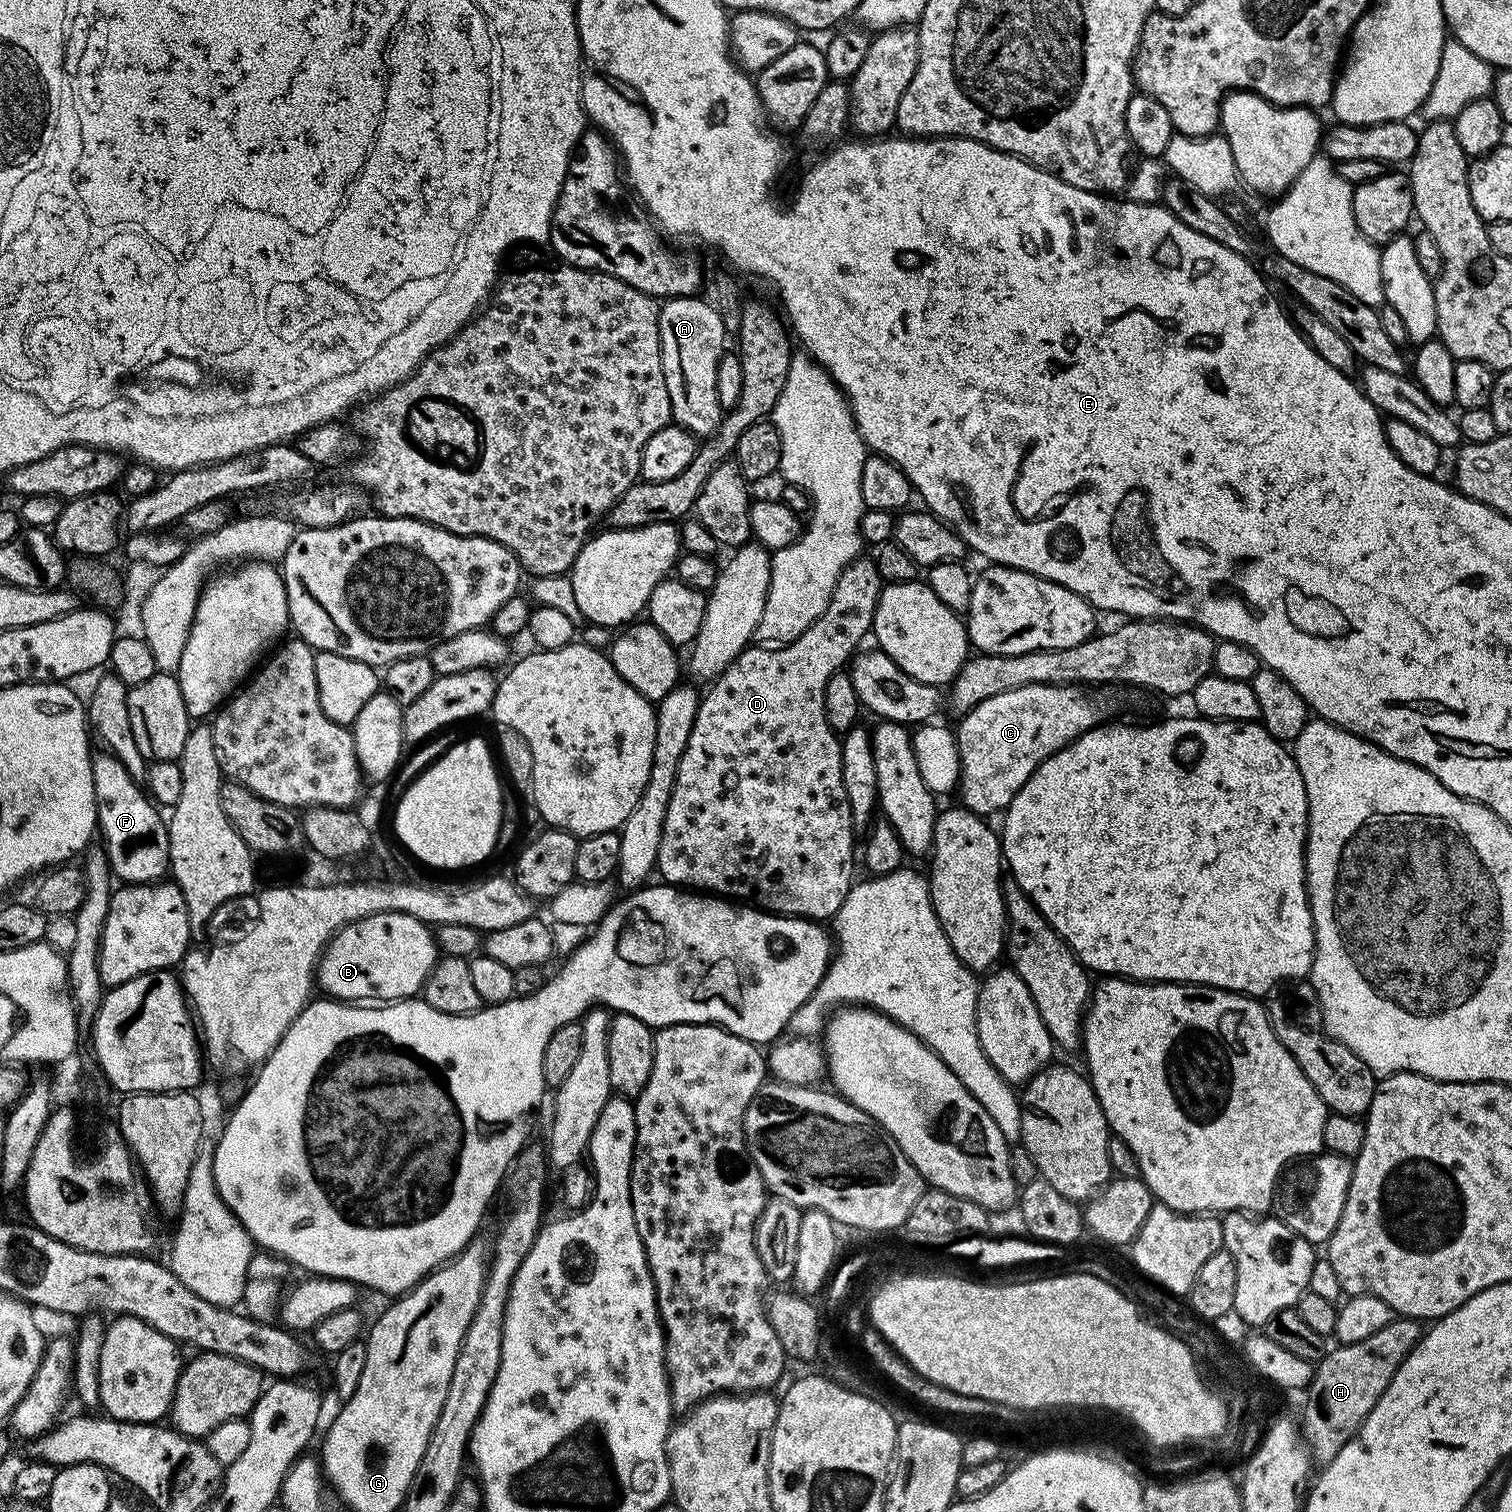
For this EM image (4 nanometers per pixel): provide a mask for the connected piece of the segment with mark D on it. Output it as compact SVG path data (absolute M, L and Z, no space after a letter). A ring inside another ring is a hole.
M867 554L857 556L844 567L842 574L838 574L838 582L834 582L834 594L830 594L830 602L826 602L826 610L822 610L818 619L798 639L773 648L768 646L745 648L738 659L728 664L725 672L720 673L707 685L708 693L706 691L703 693L698 706L698 714L694 718L694 730L690 730L690 742L686 742L686 750L678 762L678 774L674 778L670 806L666 806L666 822L662 826L662 842L656 859L656 868L658 876L660 872L661 881L673 886L683 886L688 890L707 890L709 893L719 894L724 898L735 898L737 901L747 902L749 905L778 916L799 916L801 920L817 922L828 922L835 917L842 902L846 902L846 894L854 883L854 877L852 877L854 825L850 814L850 802L846 798L846 786L842 782L842 754L840 753L842 740L826 722L824 695L829 678L841 671L857 655L864 635L867 637L871 633L874 610L878 610L881 587L882 581L875 559Z

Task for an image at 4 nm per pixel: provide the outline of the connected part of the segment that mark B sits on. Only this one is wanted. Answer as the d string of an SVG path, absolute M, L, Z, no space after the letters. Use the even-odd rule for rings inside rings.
M383 912L382 914L374 914L367 916L365 920L356 920L353 924L348 924L345 928L340 929L328 945L325 946L324 952L320 956L320 963L316 966L315 983L318 985L325 997L341 1002L399 1002L412 997L421 991L426 982L426 978L430 974L430 970L436 965L438 959L438 949L436 946L436 937L433 929L429 925L422 923L418 918L414 918L410 914L402 914L401 912Z

